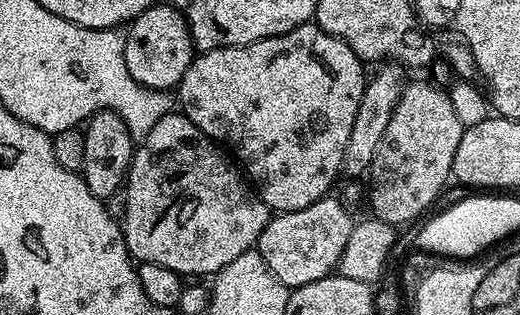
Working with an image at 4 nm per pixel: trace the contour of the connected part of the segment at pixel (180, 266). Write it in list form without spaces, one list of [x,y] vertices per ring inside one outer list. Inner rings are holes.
[[[171,113],[152,125],[152,133],[137,144],[124,184],[126,219],[121,220],[121,225],[126,247],[135,260],[164,265],[183,277],[213,277],[228,265],[228,261],[236,261],[240,253],[257,244],[264,225],[268,225],[272,218],[272,212],[265,201],[251,190],[247,180],[230,168],[229,161],[221,153],[214,140],[192,125],[186,115]]]

